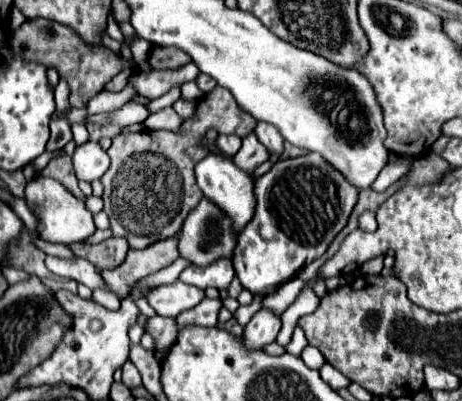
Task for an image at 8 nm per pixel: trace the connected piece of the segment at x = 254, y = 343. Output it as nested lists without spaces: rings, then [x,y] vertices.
[[[263,308],[245,326],[243,342],[251,350],[261,350],[265,344],[275,342],[279,330],[281,330],[281,316]]]

